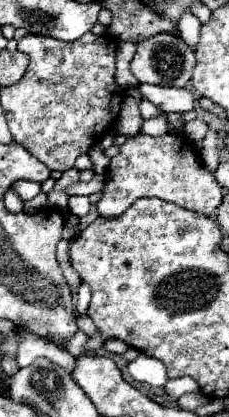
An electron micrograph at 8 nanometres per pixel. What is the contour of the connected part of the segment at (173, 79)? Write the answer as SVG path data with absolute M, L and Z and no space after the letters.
M155 34L155 38L139 40L135 42L135 56L131 62L131 72L135 78L143 84L159 84L159 86L173 86L173 88L185 88L191 80L193 66L195 66L195 54L185 48L185 42L175 34Z

